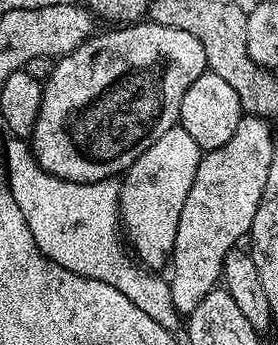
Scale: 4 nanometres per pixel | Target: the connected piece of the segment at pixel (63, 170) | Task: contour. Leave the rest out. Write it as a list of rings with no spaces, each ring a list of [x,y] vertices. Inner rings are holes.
[[[149,22],[114,26],[109,30],[111,32],[100,33],[101,31],[99,31],[97,34],[91,35],[90,39],[85,40],[76,50],[72,50],[66,56],[57,57],[52,74],[42,85],[40,114],[36,118],[36,126],[30,132],[28,143],[38,165],[48,174],[61,180],[77,184],[95,184],[101,180],[121,177],[126,169],[137,162],[140,154],[144,154],[144,150],[148,150],[148,146],[152,146],[169,128],[178,124],[180,102],[184,98],[188,86],[192,86],[192,82],[196,82],[196,78],[200,78],[200,74],[207,71],[204,46],[200,46],[200,42],[196,42],[196,38],[192,38],[192,34],[186,33],[185,30],[172,30],[172,26],[160,26]]]

